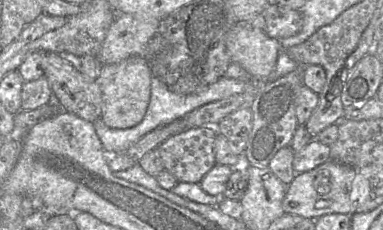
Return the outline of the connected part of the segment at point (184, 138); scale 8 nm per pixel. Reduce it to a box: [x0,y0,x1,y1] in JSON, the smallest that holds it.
[158,127,217,183]

